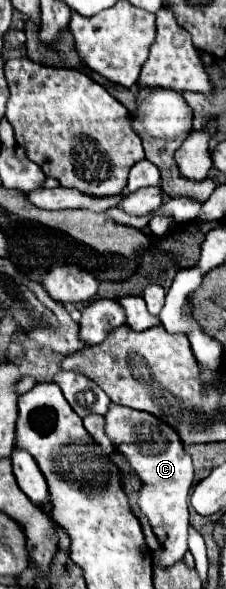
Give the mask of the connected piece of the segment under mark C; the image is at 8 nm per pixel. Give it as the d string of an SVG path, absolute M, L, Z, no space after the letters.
M111 404L105 414L105 432L109 434L115 448L125 454L133 470L143 480L143 488L139 492L139 506L143 514L149 518L159 544L163 546L161 566L173 566L187 552L187 530L189 530L189 512L187 500L189 490L193 486L193 464L191 456L183 450L183 444L177 432L147 412L137 412L119 404Z

